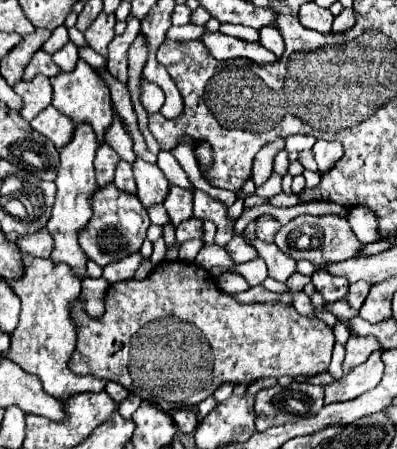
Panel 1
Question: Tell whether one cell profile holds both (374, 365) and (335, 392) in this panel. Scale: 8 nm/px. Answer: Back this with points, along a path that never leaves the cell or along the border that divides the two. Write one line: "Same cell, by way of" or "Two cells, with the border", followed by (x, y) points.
Same cell, by way of (356, 378)

